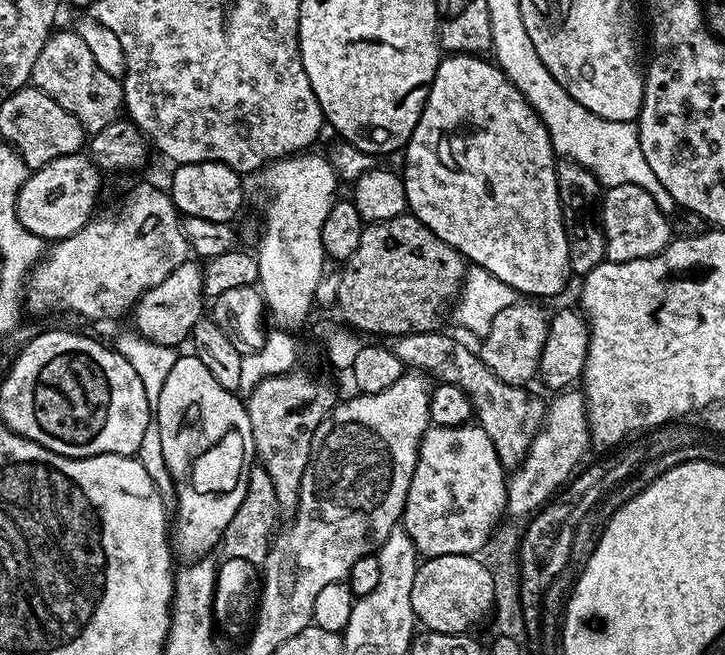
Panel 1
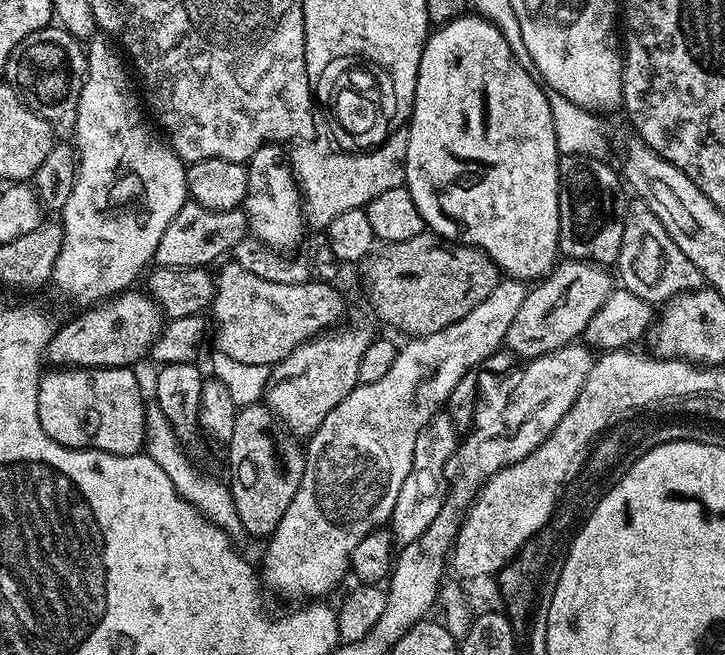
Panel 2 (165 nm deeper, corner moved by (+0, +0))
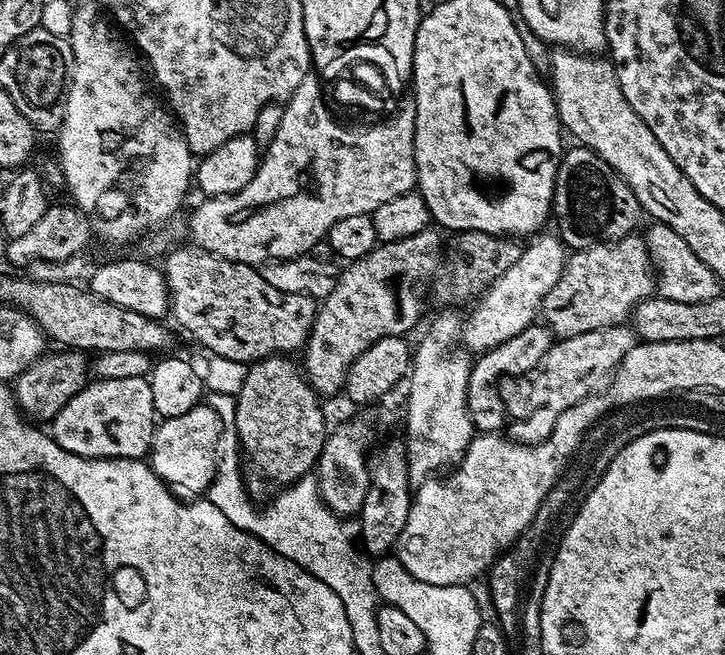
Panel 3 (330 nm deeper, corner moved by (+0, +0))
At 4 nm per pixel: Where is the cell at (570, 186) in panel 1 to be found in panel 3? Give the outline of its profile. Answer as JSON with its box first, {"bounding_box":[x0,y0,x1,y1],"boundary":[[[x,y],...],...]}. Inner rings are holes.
{"bounding_box":[552,146,642,249],"boundary":[[[572,146],[563,153],[556,175],[556,185],[552,195],[552,216],[555,231],[569,249],[592,248],[596,244],[611,244],[613,240],[621,240],[637,231],[636,223],[642,217],[642,209],[634,190],[622,179],[613,168],[602,159],[597,152],[583,146]]]}

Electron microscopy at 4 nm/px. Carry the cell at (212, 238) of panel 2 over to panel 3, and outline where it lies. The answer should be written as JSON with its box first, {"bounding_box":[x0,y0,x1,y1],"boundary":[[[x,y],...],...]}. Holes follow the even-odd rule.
{"bounding_box":[188,74,416,266],"boundary":[[[310,74],[306,78],[302,78],[298,90],[294,90],[294,94],[283,105],[283,109],[284,113],[280,119],[278,134],[274,134],[274,142],[270,142],[270,146],[263,153],[260,169],[254,174],[250,186],[242,186],[242,190],[238,190],[229,196],[210,196],[201,199],[201,204],[193,210],[192,217],[188,220],[188,236],[193,240],[189,241],[199,251],[209,252],[211,256],[221,256],[223,260],[236,260],[240,264],[251,264],[253,266],[267,264],[273,260],[289,260],[295,256],[307,254],[316,242],[325,239],[330,226],[334,226],[334,222],[338,222],[342,218],[350,218],[350,214],[369,215],[374,210],[378,210],[378,206],[382,206],[382,202],[390,202],[390,198],[398,198],[398,194],[406,194],[416,188],[416,163],[414,162],[415,99],[408,98],[408,100],[402,101],[396,116],[390,117],[385,124],[376,124],[373,128],[360,128],[355,132],[352,128],[343,128],[340,125],[343,123],[333,117],[332,110],[326,103],[321,77],[316,74]]]}

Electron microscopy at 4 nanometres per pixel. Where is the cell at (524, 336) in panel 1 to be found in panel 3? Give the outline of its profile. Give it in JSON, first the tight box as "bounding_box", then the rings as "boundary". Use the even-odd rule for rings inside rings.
{"bounding_box":[539,235,654,340],"boundary":[[[639,235],[624,236],[611,244],[596,244],[592,248],[573,251],[565,259],[564,269],[554,282],[546,298],[540,303],[539,319],[551,330],[553,337],[565,340],[574,334],[590,334],[590,330],[614,328],[625,323],[632,309],[648,299],[654,292],[654,269],[644,250],[644,241]]]}

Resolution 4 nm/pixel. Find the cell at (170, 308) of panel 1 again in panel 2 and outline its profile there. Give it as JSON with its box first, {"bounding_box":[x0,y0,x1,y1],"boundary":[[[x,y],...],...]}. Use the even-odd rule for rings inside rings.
{"bounding_box":[46,290,162,368],"boundary":[[[125,290],[99,304],[83,309],[77,320],[68,320],[64,325],[57,327],[52,334],[52,341],[48,344],[46,353],[59,365],[77,366],[80,368],[126,368],[136,366],[143,356],[147,357],[152,351],[152,344],[160,336],[162,327],[162,311],[160,305],[151,295],[143,291]]]}

